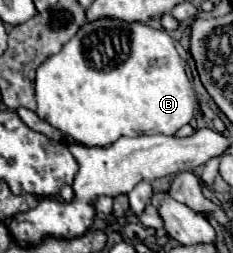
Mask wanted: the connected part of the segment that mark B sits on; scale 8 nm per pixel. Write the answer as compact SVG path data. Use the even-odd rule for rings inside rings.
M97 20L79 28L79 32L69 40L63 50L51 56L45 64L37 68L35 78L37 110L35 114L59 128L63 134L73 136L85 146L107 148L121 136L141 136L141 134L165 134L173 136L181 126L189 124L195 116L197 98L191 82L185 74L183 62L171 36L165 30L157 30L149 24L127 24L119 20ZM111 34L123 34L123 54L113 52Z

